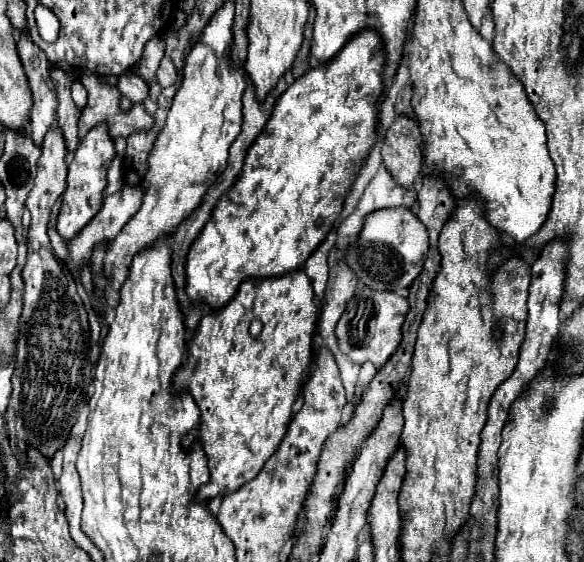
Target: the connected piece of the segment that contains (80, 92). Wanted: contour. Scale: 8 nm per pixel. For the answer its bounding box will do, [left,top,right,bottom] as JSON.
[71,80,87,108]

